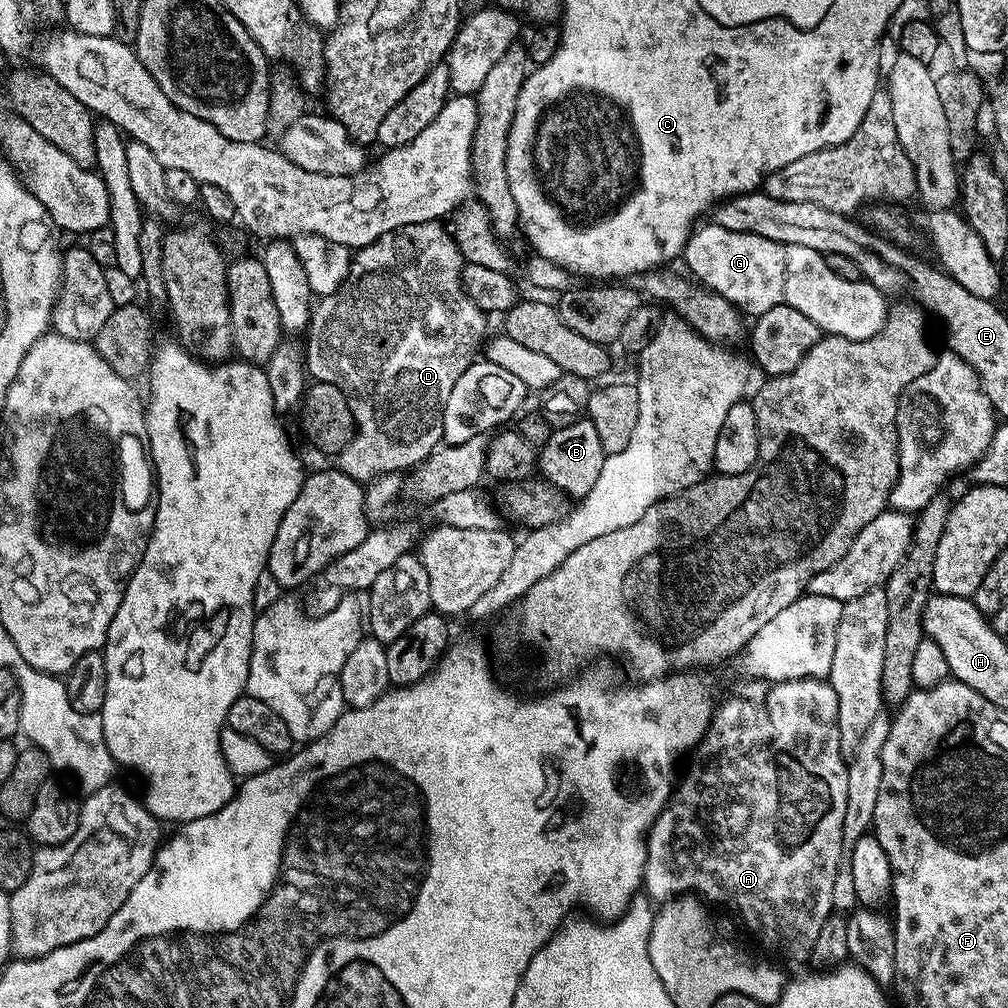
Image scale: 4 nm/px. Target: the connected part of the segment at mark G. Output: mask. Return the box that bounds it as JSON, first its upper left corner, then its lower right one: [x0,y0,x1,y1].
[682,222,890,340]

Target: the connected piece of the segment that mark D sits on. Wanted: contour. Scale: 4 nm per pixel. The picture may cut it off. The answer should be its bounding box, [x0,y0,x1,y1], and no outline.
[306,220,489,482]

